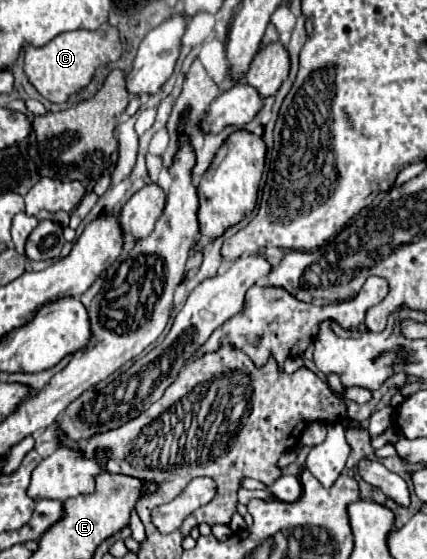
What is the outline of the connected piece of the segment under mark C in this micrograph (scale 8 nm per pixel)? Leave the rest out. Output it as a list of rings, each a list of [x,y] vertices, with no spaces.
[[[103,23],[97,31],[69,31],[69,33],[61,33],[57,35],[53,41],[49,41],[43,47],[27,47],[25,49],[25,75],[31,81],[31,85],[49,101],[53,103],[65,103],[73,93],[81,91],[83,87],[89,85],[89,81],[93,79],[93,73],[101,67],[101,65],[109,65],[115,63],[121,57],[121,41],[119,41],[119,31],[117,27]]]

